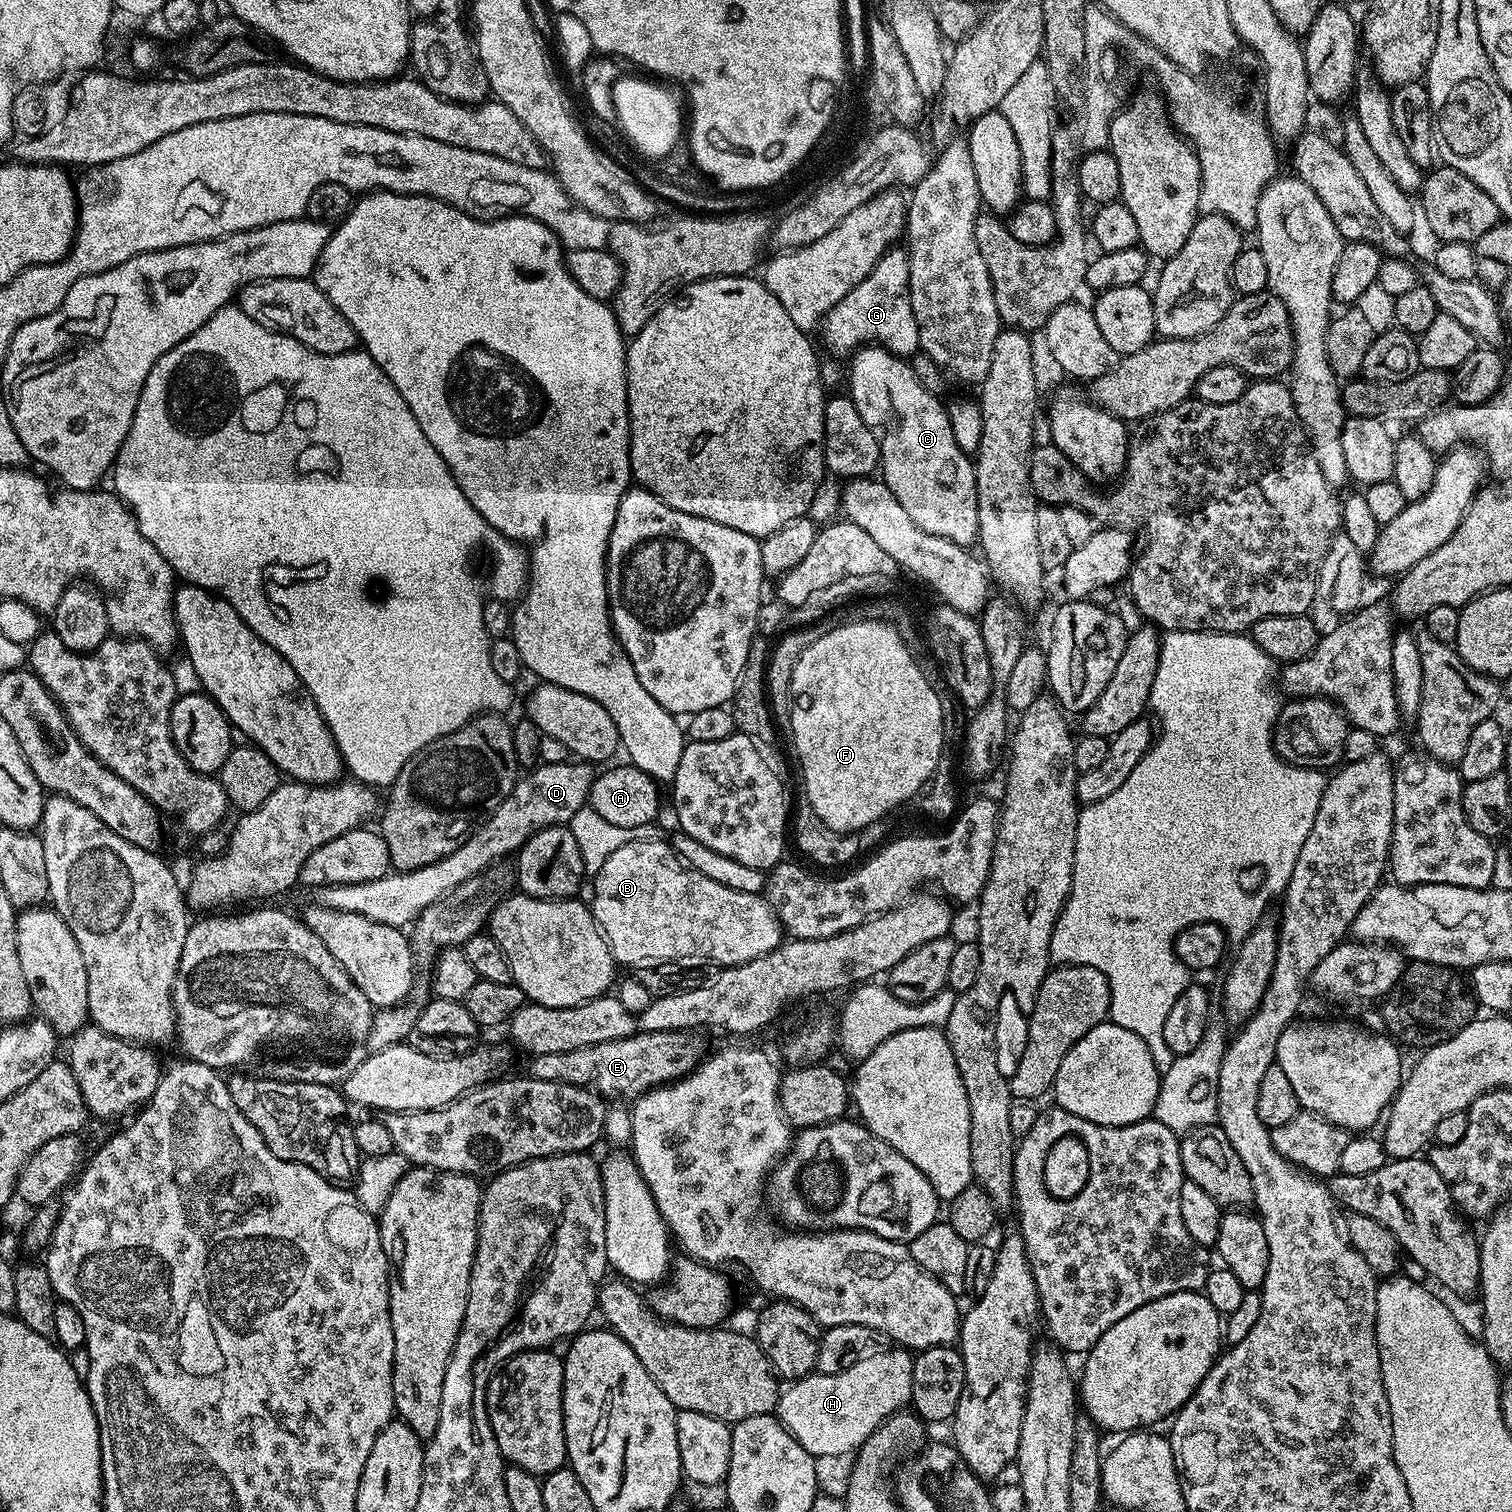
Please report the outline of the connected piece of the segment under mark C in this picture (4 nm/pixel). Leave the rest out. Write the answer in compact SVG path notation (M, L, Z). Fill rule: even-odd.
M861 346L851 357L852 368L846 372L847 391L854 394L852 401L862 414L862 422L870 426L874 438L880 444L879 471L884 485L898 498L906 514L922 530L950 538L950 542L972 546L978 540L978 498L976 497L976 466L973 457L954 442L954 430L950 426L948 409L941 397L930 394L914 374L907 359L896 356L879 346Z

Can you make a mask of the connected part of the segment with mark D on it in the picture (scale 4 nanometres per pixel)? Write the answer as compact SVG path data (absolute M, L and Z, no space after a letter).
M588 762L572 763L576 764L544 764L541 768L538 768L539 766L533 767L531 769L533 772L529 776L521 775L517 779L514 790L510 790L507 798L492 811L491 816L487 817L479 828L473 831L466 842L462 842L462 846L458 846L458 850L454 850L454 854L450 854L430 866L422 866L418 870L410 870L409 872L393 871L374 882L332 884L329 888L321 888L315 893L315 903L324 904L327 908L333 908L334 910L346 910L352 914L362 914L374 922L382 922L386 926L394 926L399 929L411 925L422 914L422 910L426 910L426 906L444 899L462 882L474 878L484 869L493 867L497 862L503 861L500 859L507 852L509 854L515 853L534 833L541 832L544 828L567 825L574 818L574 814L577 814L581 807L588 804L588 791L592 789L594 779L593 765Z

